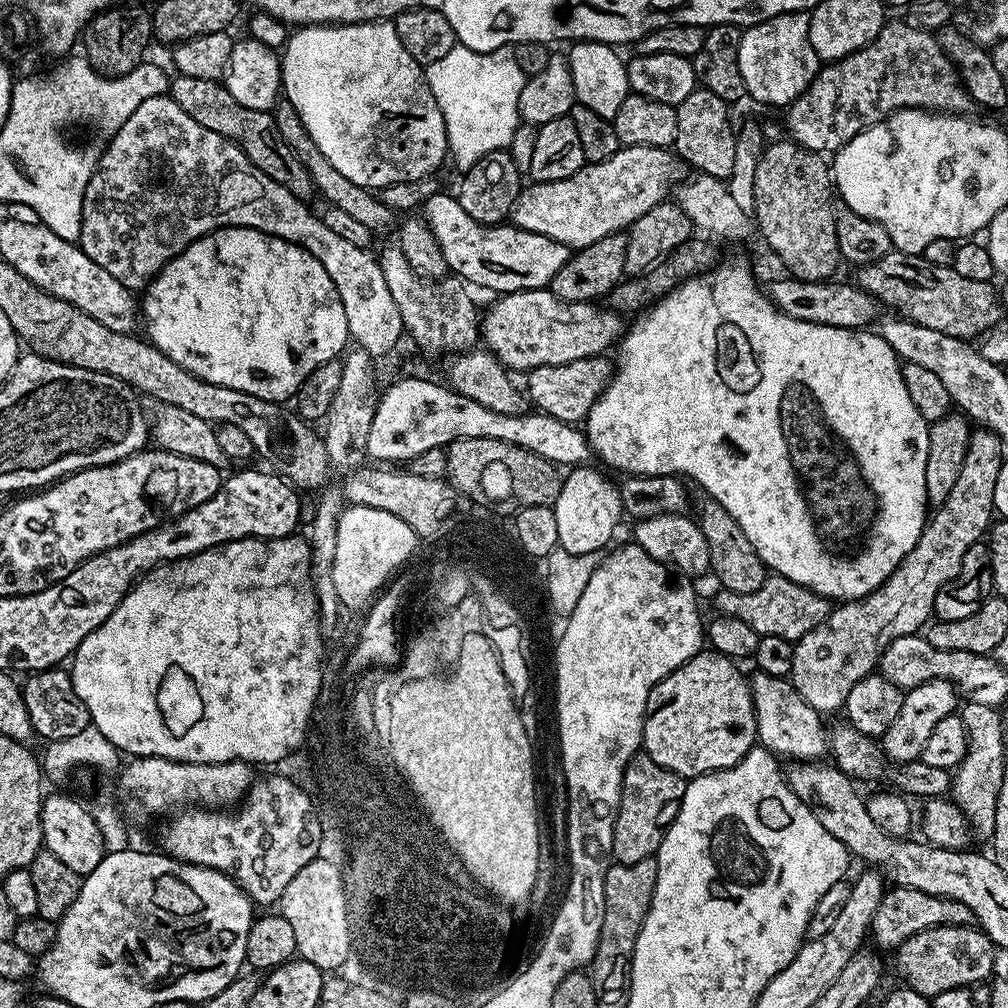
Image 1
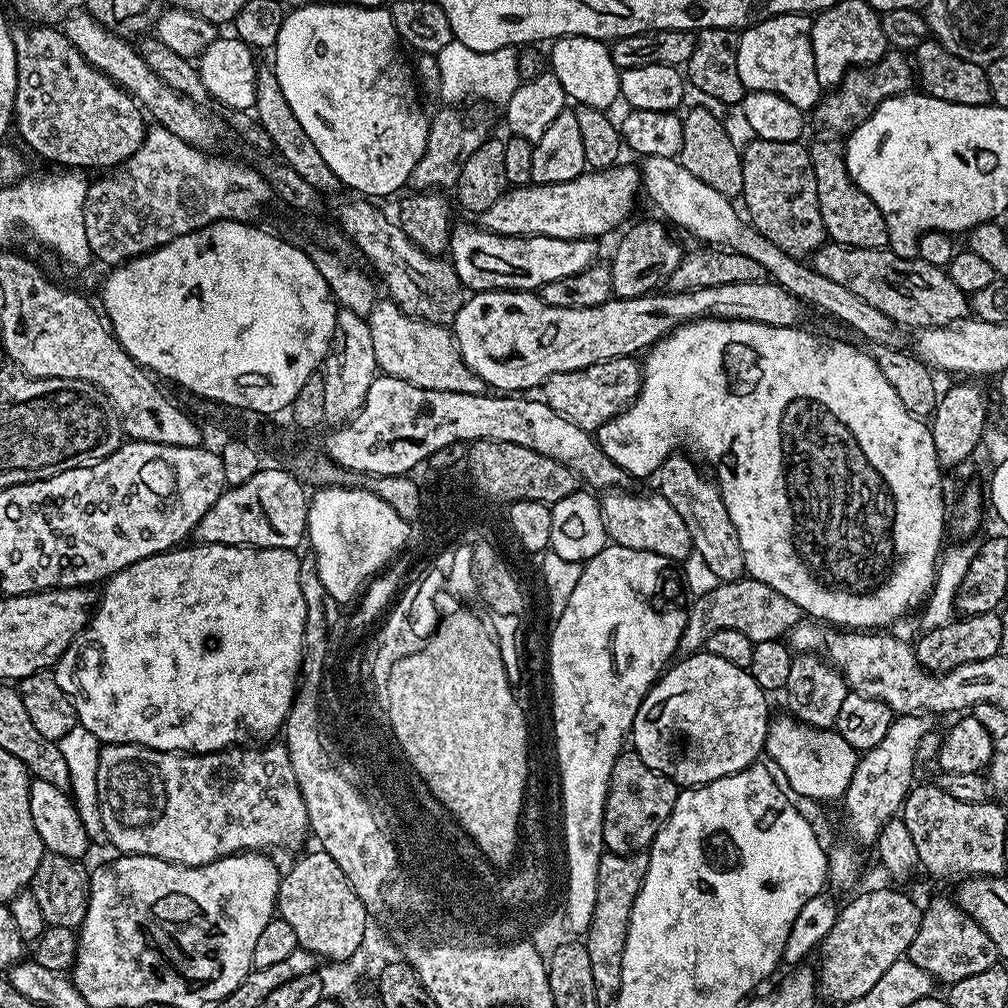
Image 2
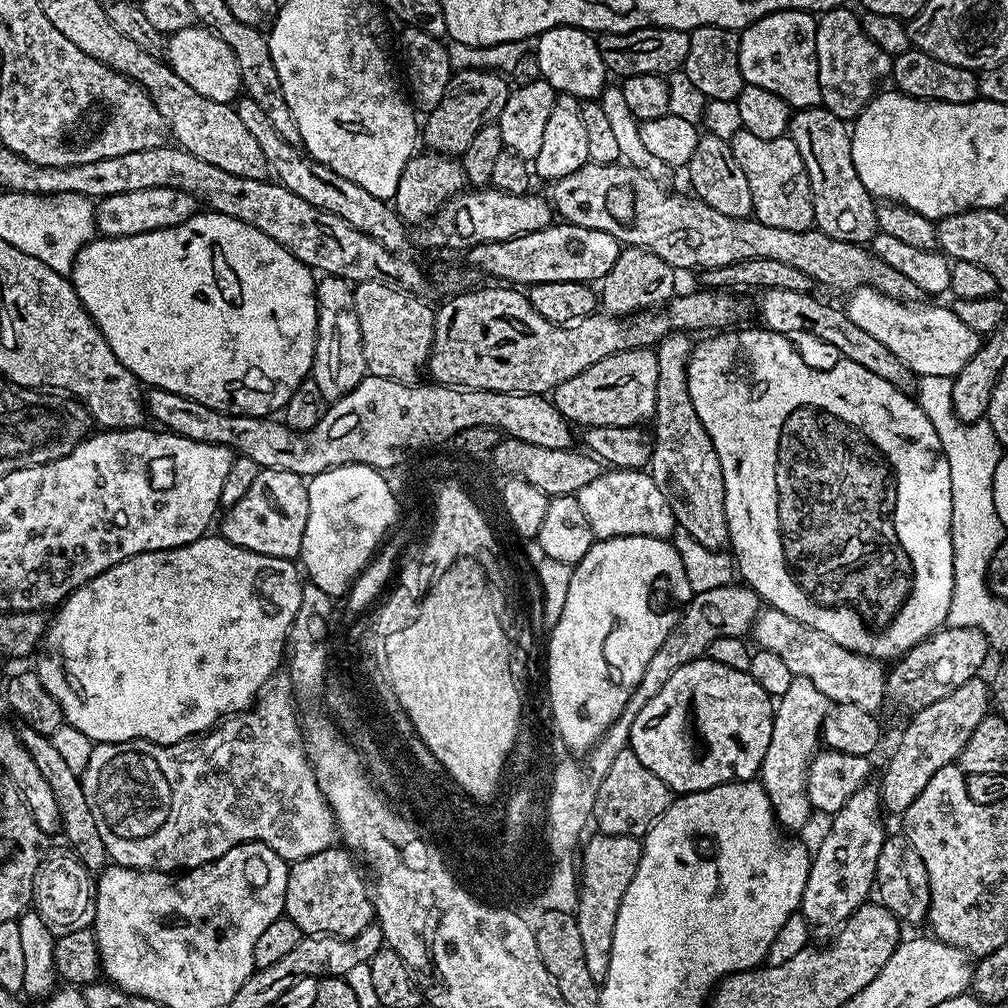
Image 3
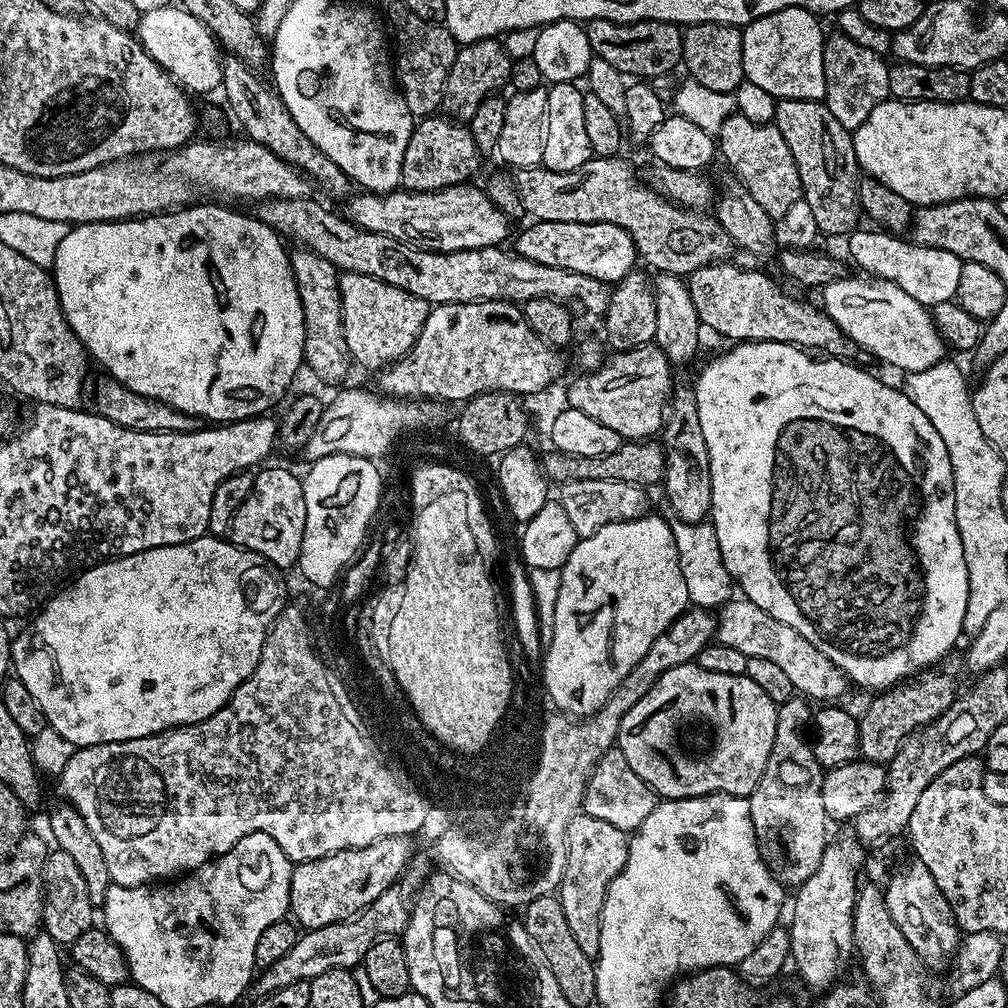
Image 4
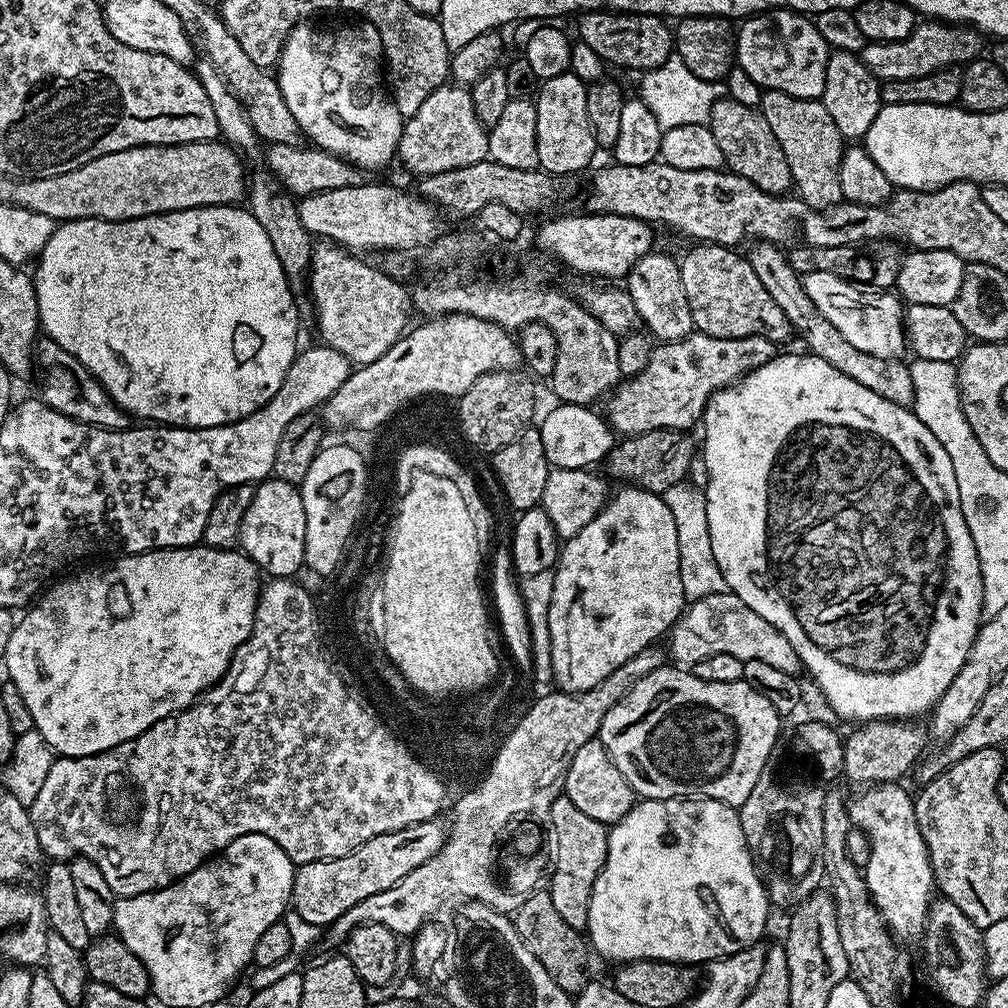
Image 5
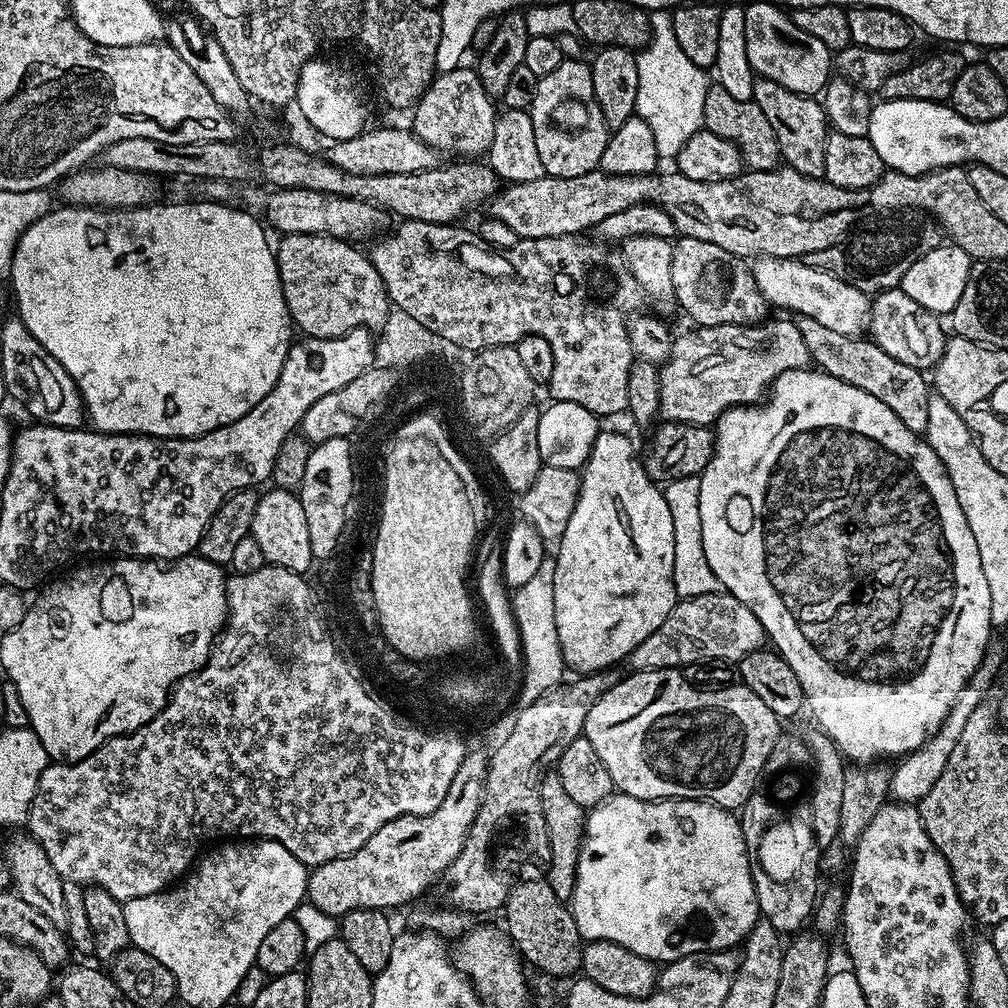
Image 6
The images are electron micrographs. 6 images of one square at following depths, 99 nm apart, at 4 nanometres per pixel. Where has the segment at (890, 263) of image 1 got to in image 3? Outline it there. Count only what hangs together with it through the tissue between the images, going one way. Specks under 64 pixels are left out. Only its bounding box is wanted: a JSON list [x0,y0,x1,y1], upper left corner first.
[546,162,921,302]

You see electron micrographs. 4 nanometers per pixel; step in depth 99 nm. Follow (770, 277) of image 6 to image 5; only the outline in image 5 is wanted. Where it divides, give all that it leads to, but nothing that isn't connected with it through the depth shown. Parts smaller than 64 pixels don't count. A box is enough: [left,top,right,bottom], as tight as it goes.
[802,272,906,360]

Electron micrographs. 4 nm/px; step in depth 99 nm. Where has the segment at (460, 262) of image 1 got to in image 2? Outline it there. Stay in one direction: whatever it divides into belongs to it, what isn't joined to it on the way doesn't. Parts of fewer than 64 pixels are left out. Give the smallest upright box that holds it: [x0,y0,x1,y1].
[448,223,597,292]

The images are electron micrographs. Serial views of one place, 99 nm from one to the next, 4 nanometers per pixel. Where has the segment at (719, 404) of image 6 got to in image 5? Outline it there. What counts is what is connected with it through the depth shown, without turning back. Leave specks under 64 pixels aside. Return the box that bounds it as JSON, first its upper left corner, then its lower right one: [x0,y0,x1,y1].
[606,330,777,436]

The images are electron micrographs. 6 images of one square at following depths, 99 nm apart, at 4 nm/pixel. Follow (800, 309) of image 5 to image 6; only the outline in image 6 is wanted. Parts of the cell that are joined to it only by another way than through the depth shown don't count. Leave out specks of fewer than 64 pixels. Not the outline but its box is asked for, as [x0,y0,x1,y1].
[795,316,930,433]

